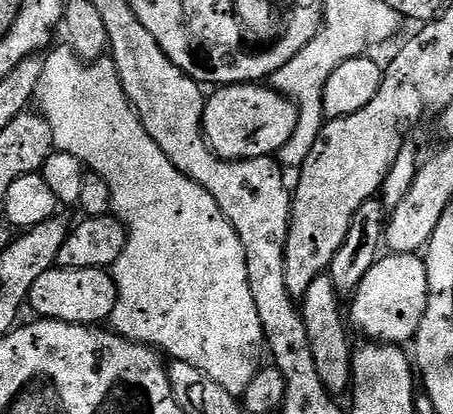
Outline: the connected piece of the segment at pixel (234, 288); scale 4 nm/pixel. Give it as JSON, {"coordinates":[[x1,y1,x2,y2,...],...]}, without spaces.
{"coordinates":[[63,43,60,49,54,49,52,48,43,57,41,79,37,82,34,104,37,106,38,112,42,113,43,118,49,123,49,131,53,131,55,149,60,153,73,155,82,161,90,172,101,175,101,179,105,179,105,183,109,183,109,195,114,216,118,217,127,227,125,251,121,251,121,255,115,260,113,266,113,276,119,294,117,295,117,307,113,307,109,318,110,328,139,345,149,345,152,349,162,351,168,358,192,364,197,371,201,371,209,379,213,379,214,383,219,383,225,391,234,395,242,395,249,387,253,375,261,367,259,356,262,353,264,356,265,342,261,319,257,315,257,306,253,304,253,291,249,291,249,283,245,275,245,251,241,247,229,219,225,219,221,207,217,207,217,199,213,199,213,195,209,195,209,191,205,191,205,187,193,183,193,179,189,179,184,173,177,171,177,167,173,167,173,163,169,163,165,151,161,151,161,147,149,137,148,131,145,131,141,119,135,113,134,107,121,87,121,79,117,75,115,63,110,56,104,55,98,61,86,62,83,58,75,56,70,44]]}

